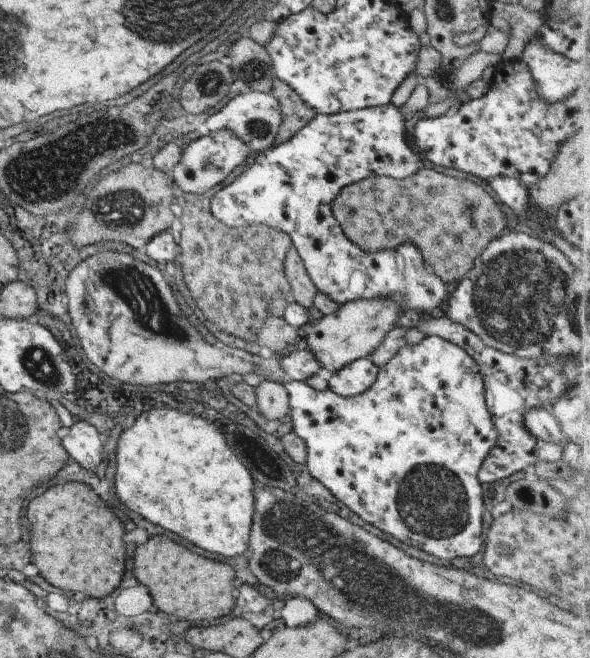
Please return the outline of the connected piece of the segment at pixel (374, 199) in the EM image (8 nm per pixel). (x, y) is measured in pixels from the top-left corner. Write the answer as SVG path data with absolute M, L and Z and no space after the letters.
M422 166L413 174L372 175L345 186L331 207L344 234L363 251L414 243L430 269L446 283L452 283L460 282L487 244L506 232L506 214L498 203L482 186L468 179Z

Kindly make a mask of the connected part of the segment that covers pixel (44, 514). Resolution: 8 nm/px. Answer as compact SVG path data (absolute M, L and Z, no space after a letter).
M68 482L48 488L28 504L28 522L32 524L30 550L36 558L34 564L50 584L70 592L84 592L87 597L96 599L102 599L120 586L126 564L126 544L122 542L124 524L88 484Z

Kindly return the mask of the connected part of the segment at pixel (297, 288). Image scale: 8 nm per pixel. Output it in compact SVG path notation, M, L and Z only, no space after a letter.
M294 245L288 249L285 256L285 275L291 286L293 302L304 305L307 309L313 306L312 302L318 290L309 277L304 261Z

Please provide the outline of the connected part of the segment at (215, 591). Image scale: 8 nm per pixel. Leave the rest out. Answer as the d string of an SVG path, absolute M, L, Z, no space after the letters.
M152 536L146 544L138 546L134 558L134 574L148 588L154 604L178 618L200 622L200 620L216 621L230 614L235 605L232 596L232 580L236 578L234 568L200 556L186 546L162 536Z

